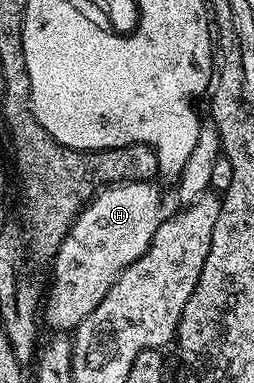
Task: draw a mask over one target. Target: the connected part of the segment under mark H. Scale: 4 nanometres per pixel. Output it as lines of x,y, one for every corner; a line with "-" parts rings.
129,181
104,188
90,200
82,212
72,223
68,235
60,243
58,254
54,257
52,276
48,281
48,292
44,297
44,321
54,328
54,331
73,331
78,324
96,307
100,307
100,299
108,295
112,283
120,279
120,275
129,265
136,263
144,251
152,243
152,235
156,235
156,227
164,219
162,213
162,193
154,181

